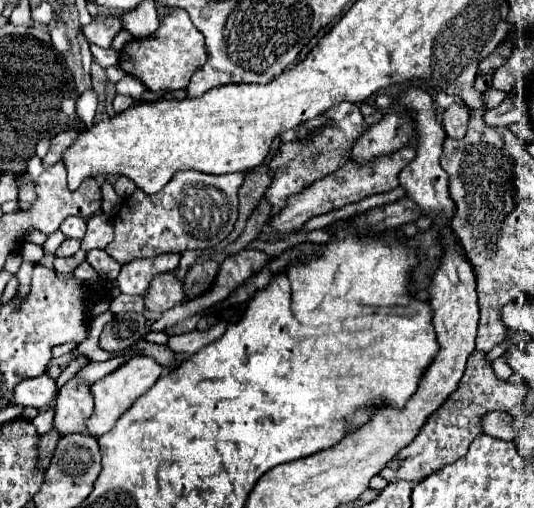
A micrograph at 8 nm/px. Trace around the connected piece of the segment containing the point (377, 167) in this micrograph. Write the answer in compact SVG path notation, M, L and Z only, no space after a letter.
M403 147L403 149L399 149L387 157L375 159L373 163L369 163L365 167L359 167L353 161L349 161L349 167L345 167L345 171L337 171L337 175L329 175L329 179L321 179L321 181L313 183L313 187L309 187L309 191L303 191L301 195L291 195L285 211L271 217L269 225L277 233L287 233L287 231L299 229L313 215L321 215L321 213L327 213L331 209L339 209L347 203L361 201L363 197L373 195L373 193L391 191L397 187L397 175L399 175L401 167L405 167L413 159L413 155L415 155L413 147Z

